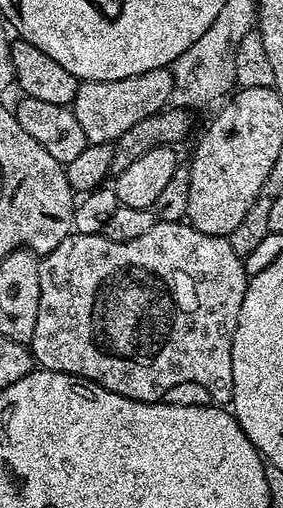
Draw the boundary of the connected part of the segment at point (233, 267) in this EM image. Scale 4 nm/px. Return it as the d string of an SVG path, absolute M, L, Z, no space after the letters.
M157 222L150 233L142 233L134 241L119 243L110 241L104 234L67 235L50 254L40 259L40 296L38 297L38 321L34 325L34 337L30 344L32 358L43 370L61 371L67 375L77 375L90 383L97 383L122 397L141 399L143 403L159 400L168 387L178 382L194 382L202 385L210 393L212 403L228 405L234 393L234 357L232 356L232 338L242 305L242 297L248 288L249 272L244 272L245 260L230 249L227 238L207 235L194 229L187 222Z

